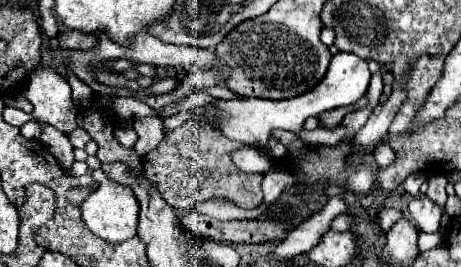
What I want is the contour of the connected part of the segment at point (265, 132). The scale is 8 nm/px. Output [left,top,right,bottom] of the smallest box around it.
[197,51,371,149]

